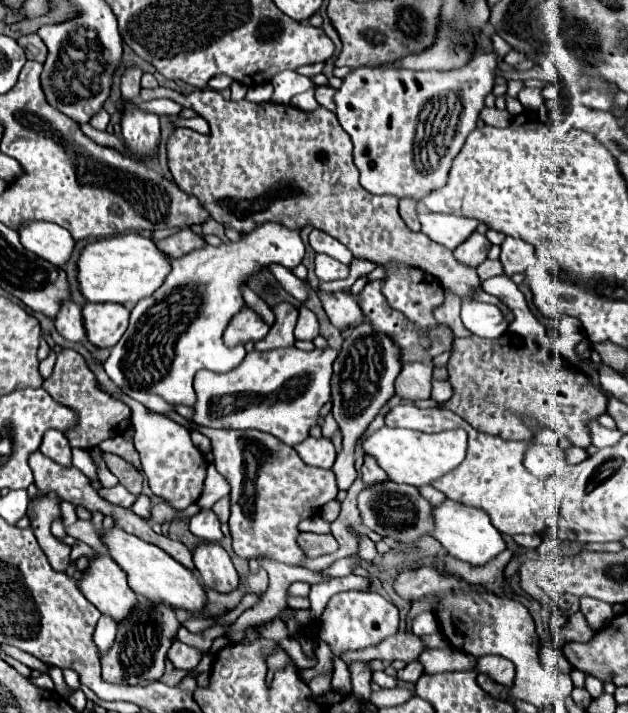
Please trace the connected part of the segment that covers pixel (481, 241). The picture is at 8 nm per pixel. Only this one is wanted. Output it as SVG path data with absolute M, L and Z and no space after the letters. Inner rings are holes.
M474 232L470 234L470 238L466 238L456 250L454 250L454 256L458 258L458 262L466 262L468 266L478 266L486 260L486 254L490 250L490 240L480 234L480 232Z

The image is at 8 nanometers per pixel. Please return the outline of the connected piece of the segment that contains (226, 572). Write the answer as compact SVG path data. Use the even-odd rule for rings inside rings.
M200 544L194 550L194 564L202 576L206 588L216 590L220 594L230 594L238 588L240 576L228 556L228 552L220 544Z

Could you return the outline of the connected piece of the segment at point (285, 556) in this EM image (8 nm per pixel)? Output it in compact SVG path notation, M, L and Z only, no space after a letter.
M194 426L196 430L204 432L212 440L212 454L216 470L228 480L230 492L230 534L232 534L232 548L234 554L246 560L260 560L270 558L290 566L302 566L306 560L304 550L298 546L296 538L300 534L298 524L310 518L317 509L336 498L338 486L332 470L308 466L292 446L286 446L282 440L274 438L272 434L260 430L214 430Z

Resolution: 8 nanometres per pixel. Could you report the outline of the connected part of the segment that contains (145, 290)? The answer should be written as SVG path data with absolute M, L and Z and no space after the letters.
M120 234L120 236L112 236L112 238L104 238L104 240L96 240L90 242L80 258L78 258L78 282L80 282L80 290L84 294L84 298L88 302L113 302L126 306L129 311L134 308L138 300L152 296L162 282L166 280L166 276L172 270L172 262L170 258L156 246L154 240L142 236L142 234Z

